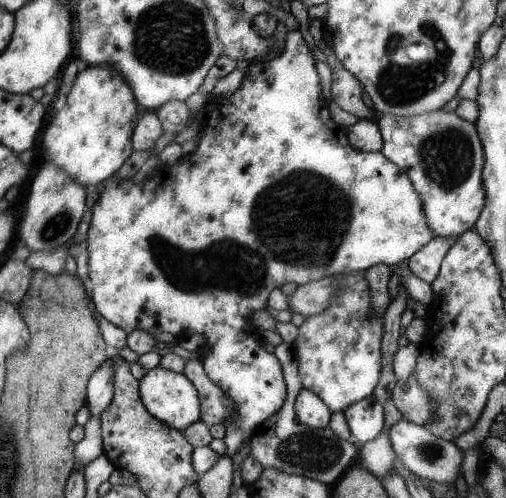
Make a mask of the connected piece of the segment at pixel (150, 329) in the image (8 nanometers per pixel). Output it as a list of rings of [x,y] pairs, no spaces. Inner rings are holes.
[[[298,30],[287,31],[283,50],[276,58],[254,61],[245,69],[246,74],[240,86],[230,96],[211,97],[205,104],[202,109],[204,124],[199,124],[201,134],[195,151],[183,155],[176,164],[161,164],[151,175],[137,184],[132,182],[131,178],[116,180],[108,176],[108,179],[93,185],[97,190],[97,198],[89,212],[91,216],[86,239],[88,278],[92,284],[88,295],[90,303],[102,318],[106,318],[110,324],[114,324],[126,334],[130,334],[136,328],[152,335],[170,332],[177,339],[191,334],[204,336],[203,345],[196,350],[204,374],[208,376],[208,380],[212,380],[212,384],[216,384],[224,392],[224,396],[228,396],[232,404],[232,416],[224,424],[225,435],[221,439],[226,448],[224,455],[230,459],[249,442],[259,425],[274,414],[286,399],[283,367],[274,354],[264,350],[261,335],[250,321],[254,311],[265,308],[271,292],[287,282],[302,285],[327,276],[364,272],[368,267],[378,263],[387,264],[389,267],[396,266],[407,261],[434,238],[432,230],[428,228],[427,217],[424,216],[423,202],[407,173],[399,165],[392,164],[392,161],[380,151],[354,150],[347,141],[347,128],[332,120],[324,120],[328,118],[326,102],[320,98],[318,76],[312,64],[312,56]]]

